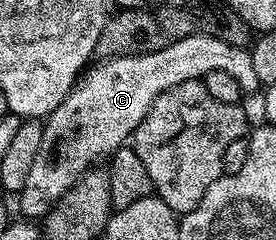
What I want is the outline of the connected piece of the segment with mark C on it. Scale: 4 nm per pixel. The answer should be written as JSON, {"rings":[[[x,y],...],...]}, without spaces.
{"rings":[[[210,34],[183,36],[183,40],[175,40],[175,44],[167,48],[159,48],[159,52],[107,58],[96,64],[98,66],[94,65],[69,91],[59,108],[44,119],[43,144],[39,144],[27,184],[23,184],[19,195],[26,219],[44,219],[65,193],[96,167],[93,165],[100,158],[108,159],[126,145],[147,116],[151,104],[155,104],[163,92],[184,82],[203,80],[207,72],[229,73],[242,92],[259,86],[248,49],[232,46]]]}

